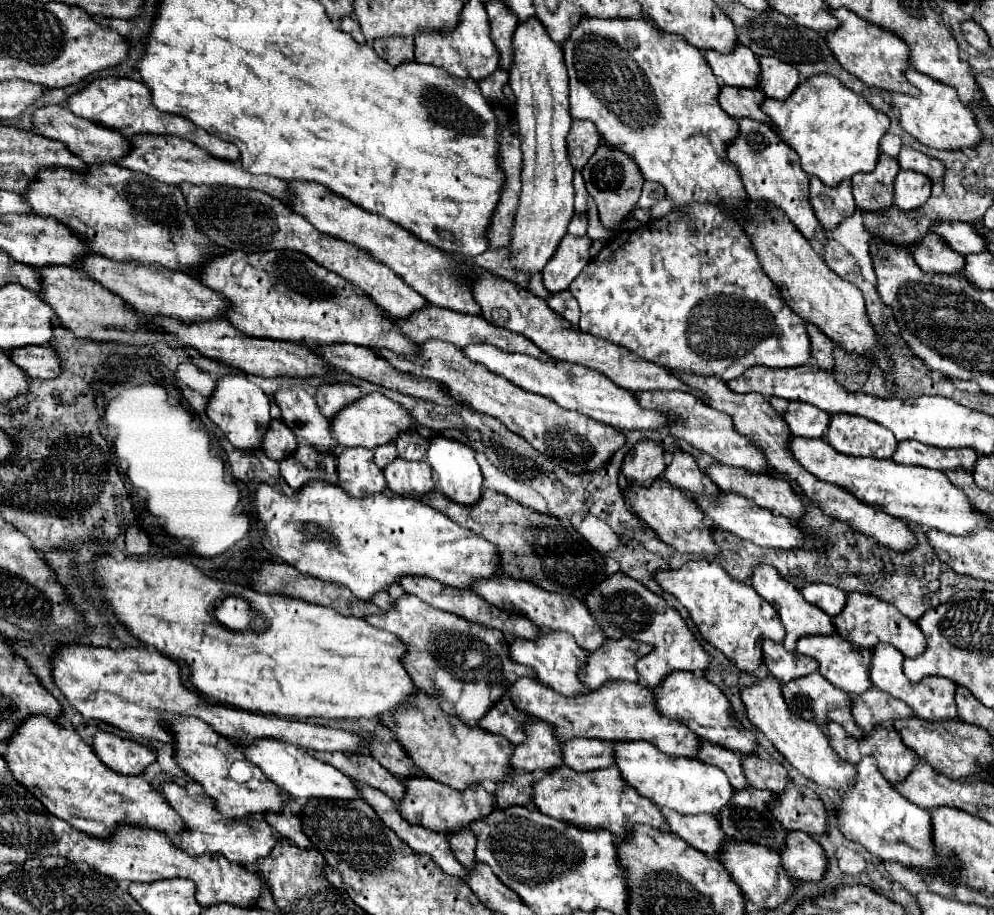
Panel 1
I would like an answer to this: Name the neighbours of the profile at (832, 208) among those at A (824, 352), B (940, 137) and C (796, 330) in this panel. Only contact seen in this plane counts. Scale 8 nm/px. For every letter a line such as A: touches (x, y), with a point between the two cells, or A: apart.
A: apart
B: apart
C: apart

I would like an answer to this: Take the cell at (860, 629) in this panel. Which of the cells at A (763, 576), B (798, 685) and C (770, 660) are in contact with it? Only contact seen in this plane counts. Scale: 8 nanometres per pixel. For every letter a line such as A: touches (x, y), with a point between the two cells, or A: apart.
A: touches (833, 624)
B: apart
C: apart

